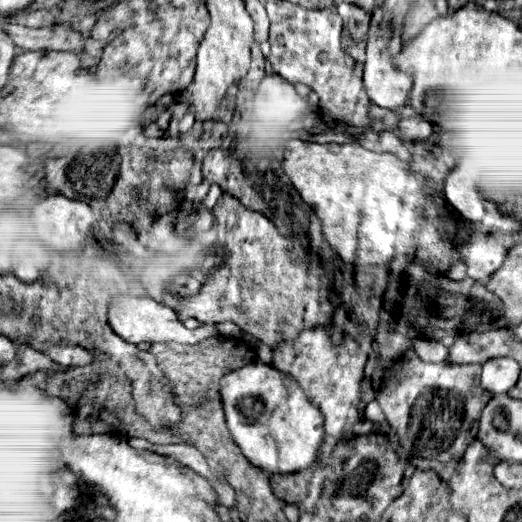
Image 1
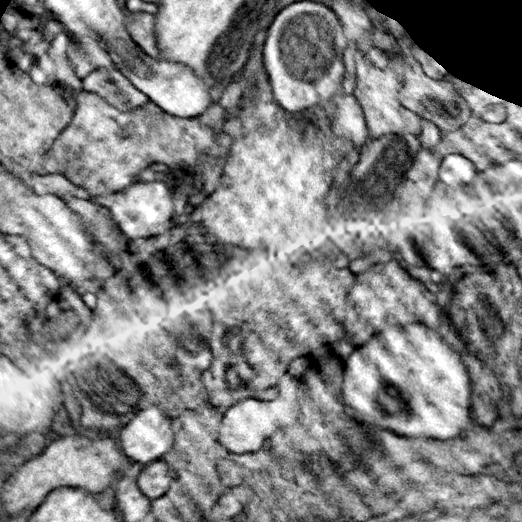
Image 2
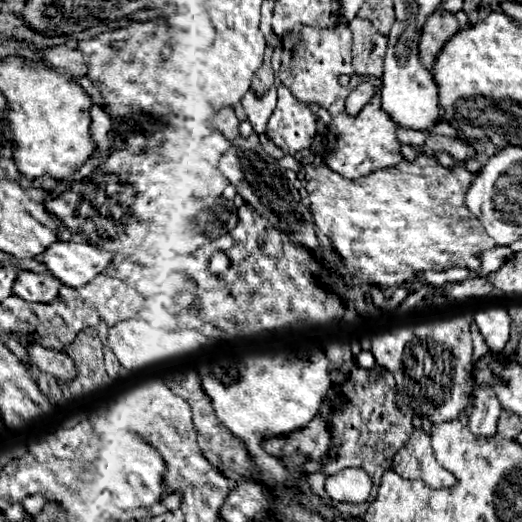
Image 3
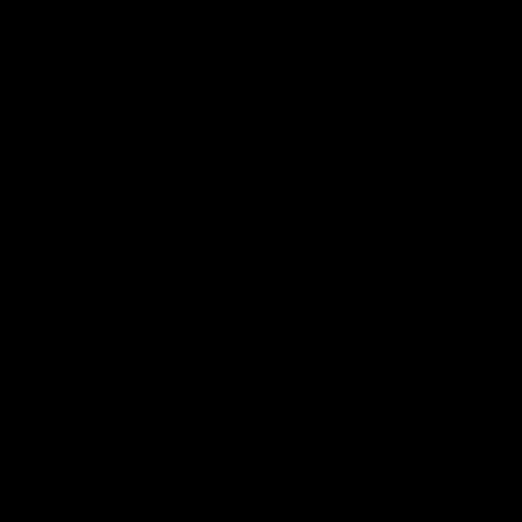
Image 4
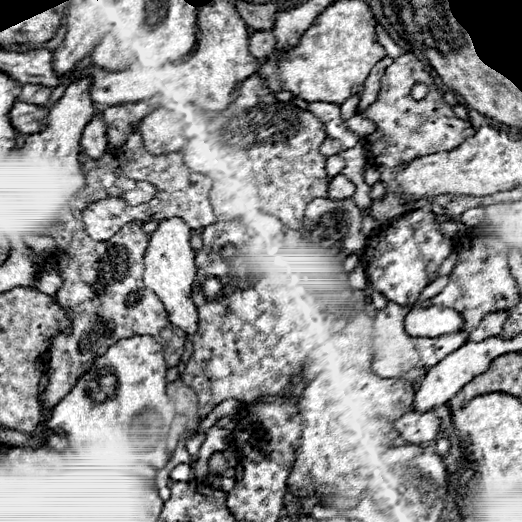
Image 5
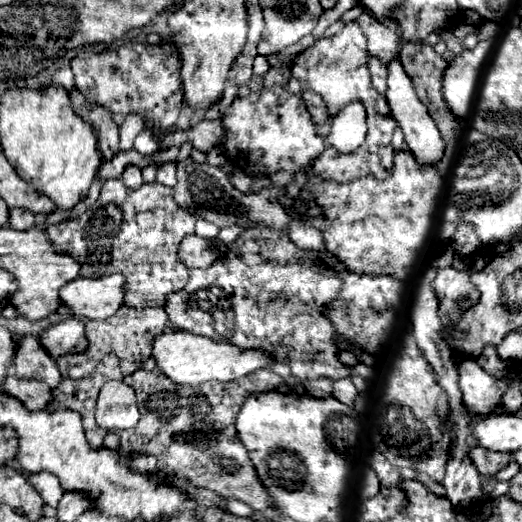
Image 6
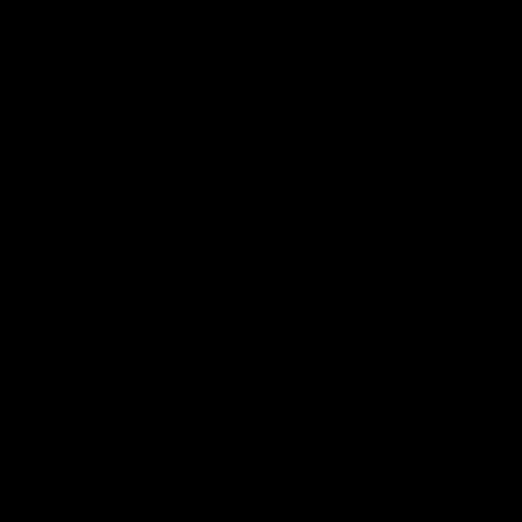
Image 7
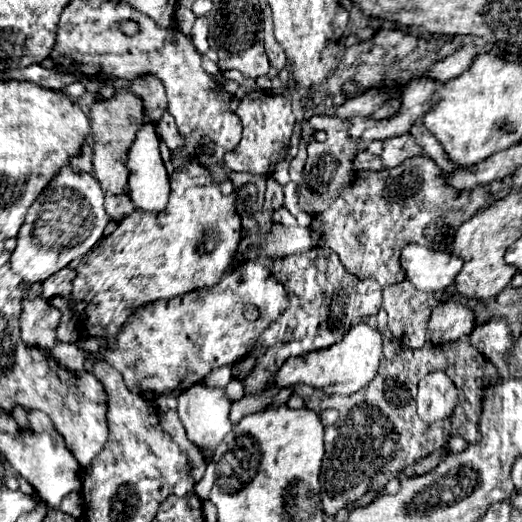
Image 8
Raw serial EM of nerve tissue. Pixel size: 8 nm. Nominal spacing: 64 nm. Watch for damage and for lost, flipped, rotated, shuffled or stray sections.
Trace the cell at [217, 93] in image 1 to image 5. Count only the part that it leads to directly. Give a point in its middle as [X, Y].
[494, 160]

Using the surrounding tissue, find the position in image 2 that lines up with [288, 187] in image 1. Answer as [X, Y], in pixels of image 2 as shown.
[229, 251]

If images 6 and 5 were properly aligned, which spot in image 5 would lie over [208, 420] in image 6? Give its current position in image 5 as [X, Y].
[118, 310]

